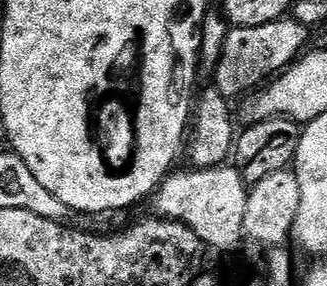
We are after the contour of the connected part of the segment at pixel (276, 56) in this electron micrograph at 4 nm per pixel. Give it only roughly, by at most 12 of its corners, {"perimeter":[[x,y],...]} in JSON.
{"perimeter":[[289,16],[230,29],[212,71],[228,100],[293,65],[307,27]]}

